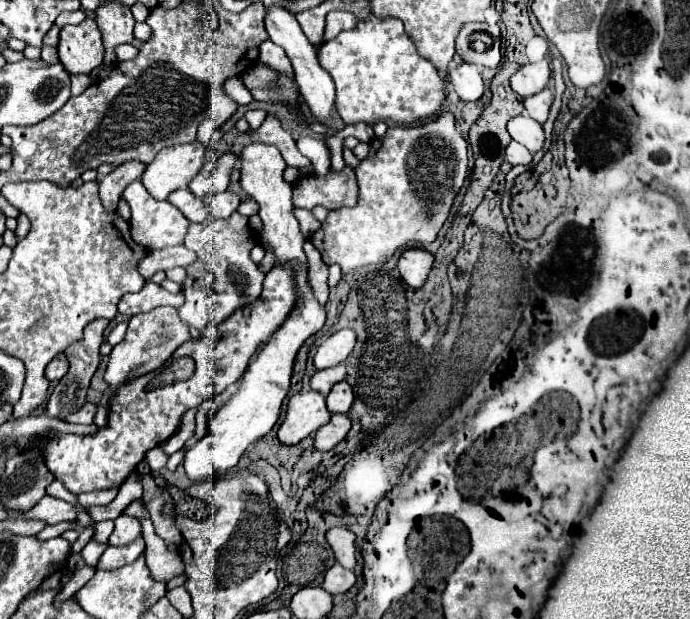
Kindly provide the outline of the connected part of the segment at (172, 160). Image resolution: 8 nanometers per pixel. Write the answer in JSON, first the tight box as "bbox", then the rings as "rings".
{"bbox":[142,142,206,200],"rings":[[[202,142],[182,144],[178,148],[164,148],[154,162],[146,166],[142,182],[156,200],[166,200],[170,192],[188,188],[190,180],[200,172],[206,158]]]}

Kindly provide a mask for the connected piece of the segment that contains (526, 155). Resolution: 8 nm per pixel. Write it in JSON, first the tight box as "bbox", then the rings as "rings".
{"bbox":[506,140,532,164],"rings":[[[512,140],[510,144],[508,144],[508,148],[506,148],[506,162],[510,162],[510,164],[530,164],[532,162],[532,152],[530,150],[526,150],[520,142],[516,142],[516,140]]]}

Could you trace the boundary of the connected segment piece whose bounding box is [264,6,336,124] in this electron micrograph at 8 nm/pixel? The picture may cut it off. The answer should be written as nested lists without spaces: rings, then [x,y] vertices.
[[[272,6],[272,8],[266,12],[264,24],[266,24],[266,32],[268,32],[270,40],[286,50],[286,54],[288,54],[292,66],[294,66],[294,74],[296,74],[298,90],[300,90],[302,98],[306,100],[306,104],[310,106],[314,118],[316,118],[320,124],[330,124],[330,122],[334,120],[336,88],[334,88],[334,82],[332,82],[330,74],[318,64],[314,44],[310,44],[310,40],[308,40],[306,34],[302,32],[298,20],[294,18],[294,14],[288,12],[288,10],[284,10],[284,8],[280,8],[280,6]]]

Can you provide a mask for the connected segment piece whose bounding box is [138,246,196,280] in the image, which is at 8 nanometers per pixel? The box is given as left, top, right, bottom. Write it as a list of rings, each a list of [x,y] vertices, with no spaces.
[[[172,246],[162,250],[149,250],[148,256],[138,264],[138,270],[146,280],[150,280],[158,270],[170,270],[176,266],[190,266],[196,260],[194,250],[186,246]]]

